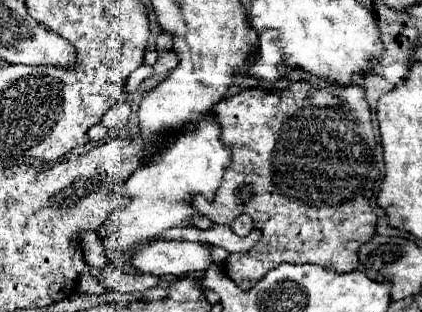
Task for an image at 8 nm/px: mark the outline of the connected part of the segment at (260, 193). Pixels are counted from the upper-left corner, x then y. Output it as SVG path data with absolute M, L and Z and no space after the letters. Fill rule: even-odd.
M319 80L317 84L311 84L311 82L291 82L289 88L285 90L265 90L265 88L247 88L247 90L241 90L239 94L231 96L231 98L225 98L223 102L219 102L215 106L215 112L219 116L219 122L221 122L221 140L225 144L229 144L233 148L233 162L231 166L227 168L225 176L223 176L223 186L217 190L213 202L207 202L205 198L197 196L195 198L195 206L199 212L207 214L209 220L217 222L217 224L231 224L241 212L249 214L255 228L261 230L262 237L259 242L253 247L253 250L249 250L249 254L243 254L243 256L233 256L233 260L227 260L227 268L225 268L225 274L241 288L241 290L249 290L251 286L255 286L271 268L277 268L281 264L319 264L319 266L333 266L337 272L351 272L357 268L359 264L359 248L361 244L369 242L375 234L375 226L377 226L377 214L373 210L373 190L375 190L375 182L381 178L379 174L379 166L375 162L375 134L373 134L373 124L371 124L371 110L369 110L369 104L365 100L365 88L357 86L357 84L349 84L349 86L335 86L333 82L327 82L327 80ZM241 184L253 184L253 190L255 190L255 198L249 200L249 204L239 204L237 202L237 188Z

